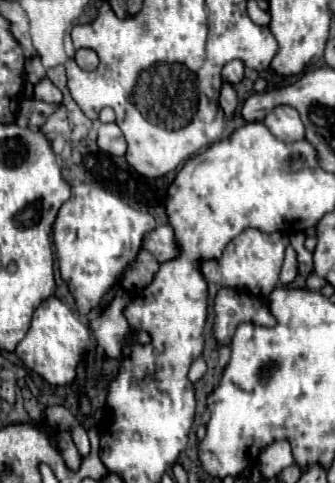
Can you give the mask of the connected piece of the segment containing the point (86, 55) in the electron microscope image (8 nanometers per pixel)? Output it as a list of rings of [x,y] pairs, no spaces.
[[[78,49],[76,51],[76,63],[82,69],[96,69],[98,67],[98,55],[92,49]]]

